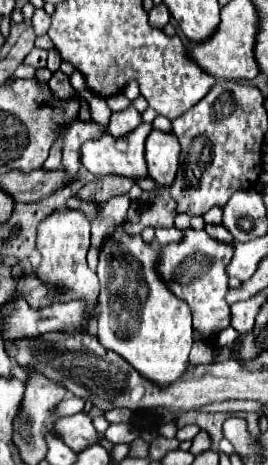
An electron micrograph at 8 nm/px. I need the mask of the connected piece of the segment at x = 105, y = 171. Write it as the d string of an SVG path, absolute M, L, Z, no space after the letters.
M141 123L129 137L101 137L101 141L87 141L81 147L81 161L93 175L119 175L133 181L147 177L147 165L143 159L145 139L153 127Z

